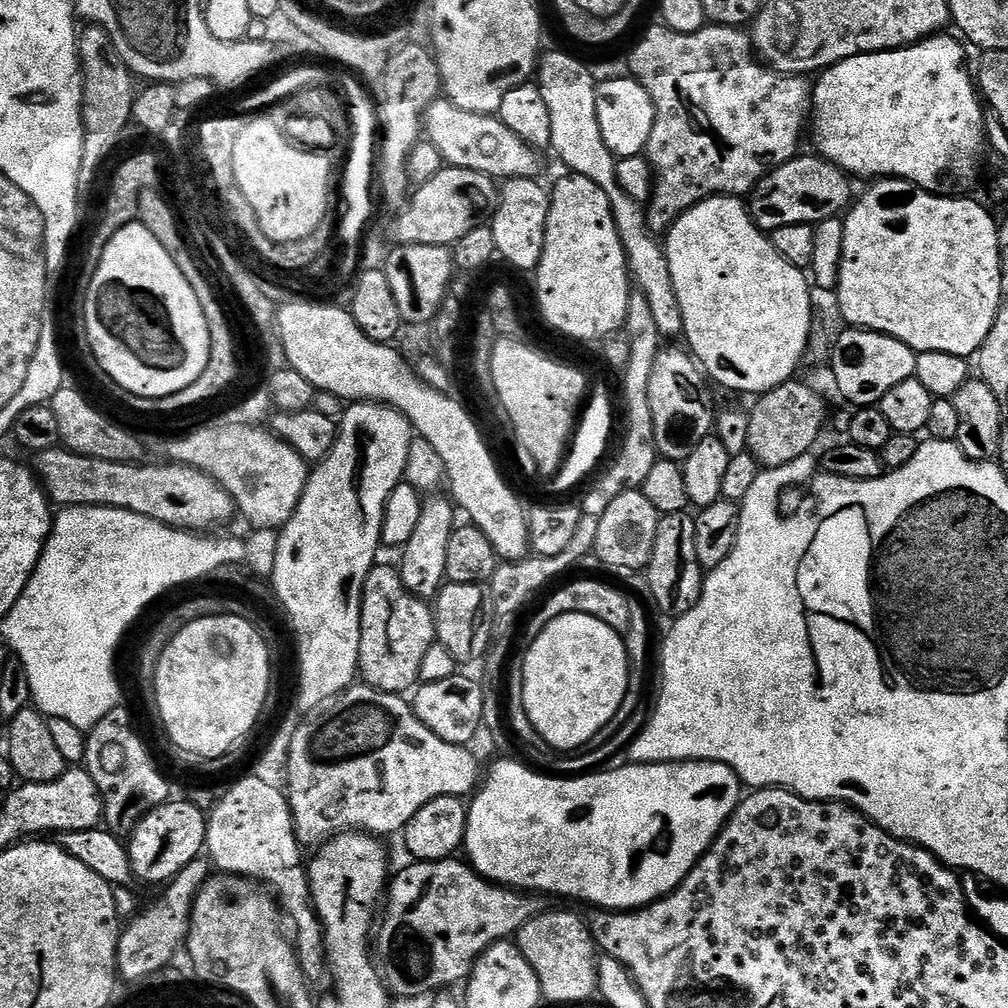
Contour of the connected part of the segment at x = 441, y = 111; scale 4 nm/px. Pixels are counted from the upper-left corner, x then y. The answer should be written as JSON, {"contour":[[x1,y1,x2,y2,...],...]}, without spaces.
{"contour":[[438,98,428,105,428,111,424,114,424,132,426,138,434,146,438,146,438,154,442,154,445,165,461,168,462,170,477,171,478,174,491,176,496,182,513,180,514,178,533,178,540,168,541,153,531,148,510,126,506,126,500,120,499,115,483,116,470,110,462,110,457,104,447,98]]}

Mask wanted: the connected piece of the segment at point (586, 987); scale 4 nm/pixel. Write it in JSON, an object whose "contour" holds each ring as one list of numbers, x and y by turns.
{"contour":[[549,910,532,917,514,937,526,962,533,967,545,1001,552,1004,580,1004,597,995,596,966,598,949,592,938,592,929,580,916,572,912]]}

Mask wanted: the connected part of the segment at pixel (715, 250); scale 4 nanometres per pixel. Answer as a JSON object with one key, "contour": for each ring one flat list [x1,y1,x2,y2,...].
{"contour":[[711,196,710,199,698,202,690,210,686,210,686,214,682,214,675,220,666,233,666,239,668,239,668,244,666,240,666,255,670,262,670,278,674,278,678,306,682,306,683,339,688,340,687,347,690,349,691,355,698,361,701,369,709,377,712,375,722,387,729,388,732,392,763,394,774,390,780,384,787,384,789,380,793,379,797,375,796,370,798,371,801,367,803,352,806,350,813,323,810,280,805,269,790,266,790,262,786,262,786,258,782,258,782,254,778,254,778,250,774,250,771,239,752,221,747,203,739,196]]}

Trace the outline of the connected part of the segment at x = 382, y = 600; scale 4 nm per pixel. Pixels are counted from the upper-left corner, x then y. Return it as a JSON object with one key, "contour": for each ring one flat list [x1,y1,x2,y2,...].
{"contour":[[373,566,364,583,364,598,360,602,360,667,363,683,383,692,407,693,420,684,422,658,436,639,436,617,433,609,413,592,404,589,404,583,395,567]]}

